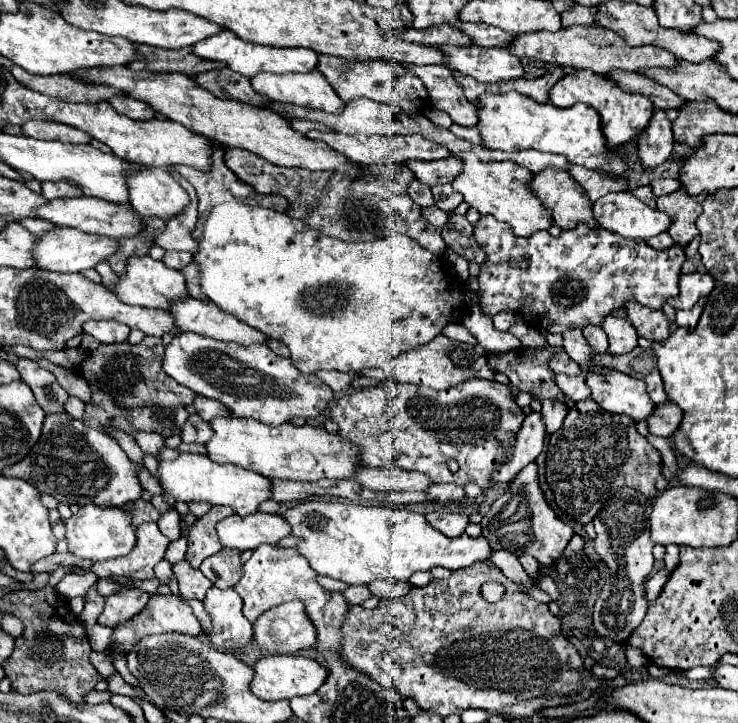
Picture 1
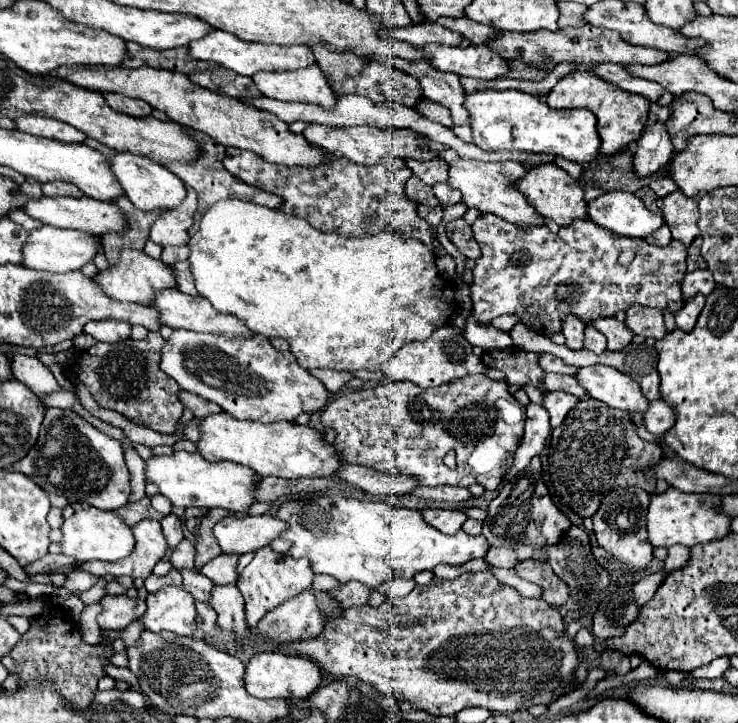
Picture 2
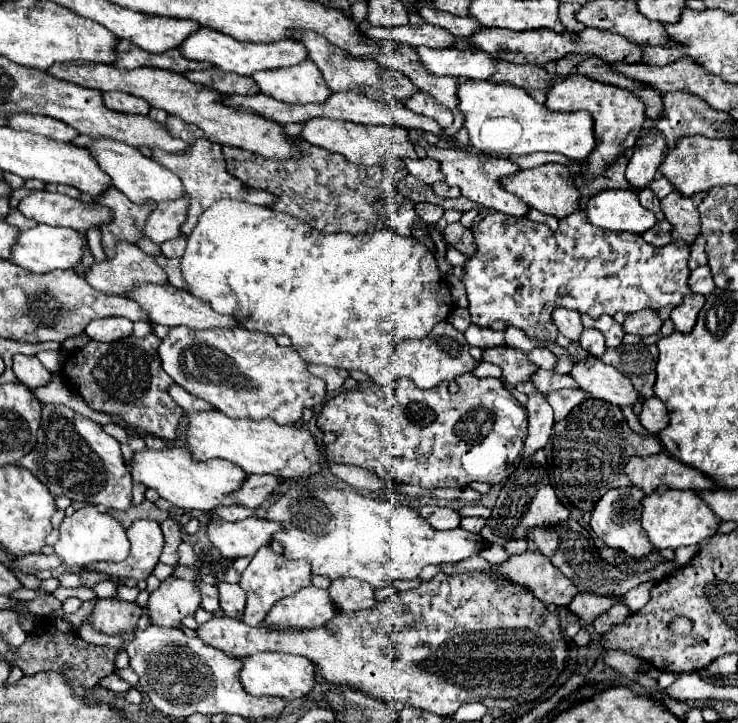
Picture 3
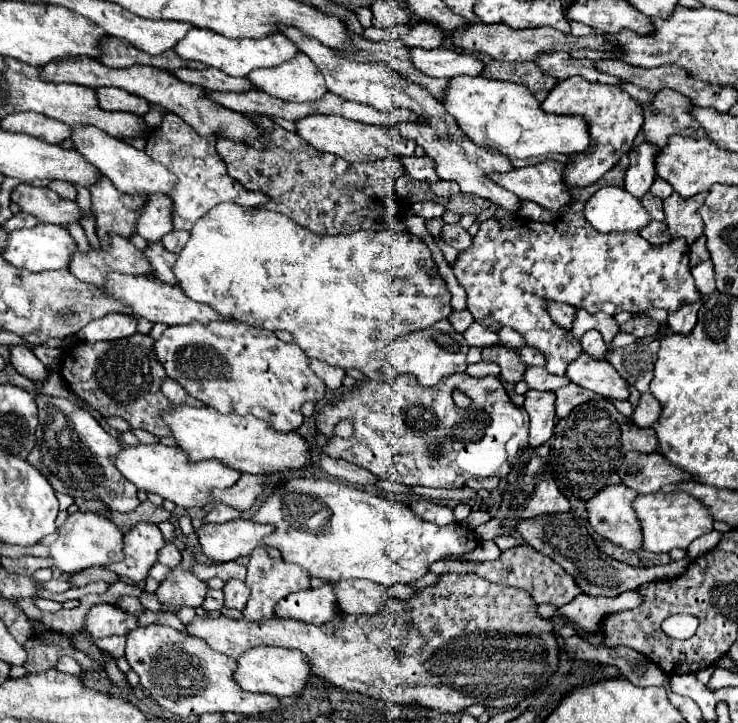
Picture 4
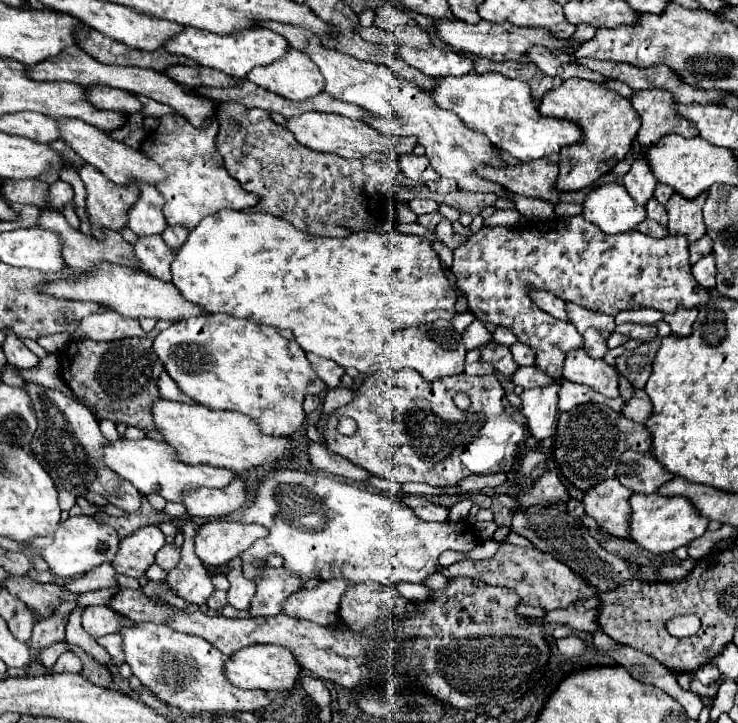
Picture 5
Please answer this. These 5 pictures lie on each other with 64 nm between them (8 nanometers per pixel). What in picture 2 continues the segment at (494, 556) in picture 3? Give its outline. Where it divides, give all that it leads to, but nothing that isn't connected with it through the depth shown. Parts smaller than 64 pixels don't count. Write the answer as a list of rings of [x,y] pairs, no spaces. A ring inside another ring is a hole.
[[[490,548],[486,554],[486,562],[498,568],[512,568],[512,564],[516,562],[516,552],[512,548]]]

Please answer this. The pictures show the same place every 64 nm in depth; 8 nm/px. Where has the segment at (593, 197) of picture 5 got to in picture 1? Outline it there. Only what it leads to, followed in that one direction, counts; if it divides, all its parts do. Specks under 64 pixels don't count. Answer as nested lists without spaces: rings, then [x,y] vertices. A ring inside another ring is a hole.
[[[612,192],[592,204],[594,220],[624,238],[648,240],[670,226],[670,218],[640,202],[632,192]]]

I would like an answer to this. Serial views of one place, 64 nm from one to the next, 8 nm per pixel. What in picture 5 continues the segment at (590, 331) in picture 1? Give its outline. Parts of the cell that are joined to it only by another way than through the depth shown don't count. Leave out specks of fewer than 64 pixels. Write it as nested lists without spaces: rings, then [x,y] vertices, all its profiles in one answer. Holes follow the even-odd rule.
[[[588,328],[582,336],[584,336],[584,350],[592,358],[604,358],[604,354],[608,352],[608,346],[606,346],[604,336],[600,336],[600,332],[598,330],[592,330],[592,328]]]

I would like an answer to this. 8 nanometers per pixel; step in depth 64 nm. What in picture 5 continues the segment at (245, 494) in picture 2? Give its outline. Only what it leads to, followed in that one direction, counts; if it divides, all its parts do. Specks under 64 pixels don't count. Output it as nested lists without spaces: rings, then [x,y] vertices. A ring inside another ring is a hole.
[[[120,438],[116,442],[110,442],[102,448],[102,460],[118,476],[132,482],[140,494],[144,494],[144,496],[160,494],[168,502],[182,502],[180,496],[184,490],[196,490],[200,486],[224,488],[236,478],[236,472],[232,472],[232,470],[182,464],[176,460],[176,456],[172,456],[172,448],[168,448],[168,444],[156,442],[150,438],[142,438],[142,440]]]

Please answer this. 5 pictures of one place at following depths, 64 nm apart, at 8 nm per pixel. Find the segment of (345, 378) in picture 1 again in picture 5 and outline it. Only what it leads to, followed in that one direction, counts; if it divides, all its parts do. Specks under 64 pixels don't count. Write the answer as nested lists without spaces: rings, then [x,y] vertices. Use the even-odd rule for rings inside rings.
[[[306,354],[308,362],[314,366],[316,374],[328,384],[328,388],[336,388],[340,386],[340,378],[344,376],[344,368],[342,366],[336,366],[336,362],[328,360],[328,358],[320,358],[320,356],[314,356],[314,354]]]

